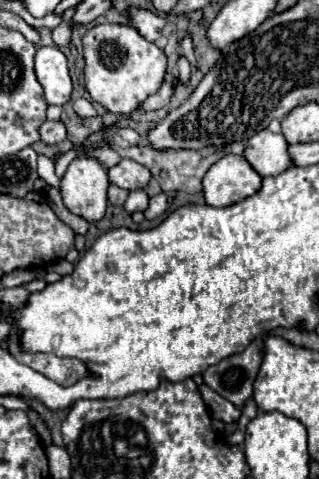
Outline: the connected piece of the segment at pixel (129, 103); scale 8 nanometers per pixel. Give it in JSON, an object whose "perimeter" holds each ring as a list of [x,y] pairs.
{"perimeter":[[[110,23],[96,25],[84,35],[82,45],[86,63],[86,89],[92,101],[104,105],[106,111],[130,115],[160,89],[166,73],[166,55],[154,43],[146,41],[134,27]]]}

